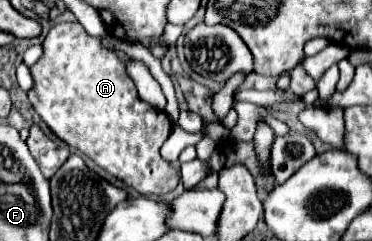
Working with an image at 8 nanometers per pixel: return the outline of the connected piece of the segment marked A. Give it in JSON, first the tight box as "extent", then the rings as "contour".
{"extent":[28,22,180,196],"contour":[[[62,22],[50,28],[48,36],[44,38],[44,56],[30,68],[30,74],[34,78],[34,86],[28,92],[28,100],[60,140],[72,148],[78,148],[102,170],[120,178],[126,186],[132,186],[144,196],[162,196],[178,186],[180,172],[160,156],[160,148],[172,132],[168,114],[150,106],[138,96],[138,90],[118,56],[106,50],[102,42],[90,36],[78,22]]]}

